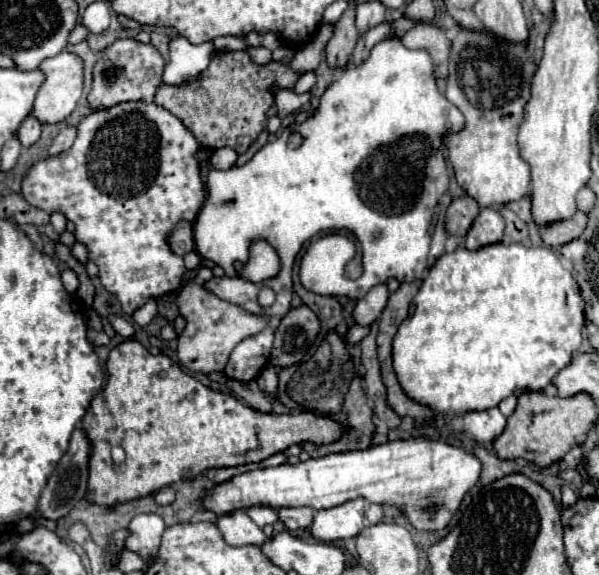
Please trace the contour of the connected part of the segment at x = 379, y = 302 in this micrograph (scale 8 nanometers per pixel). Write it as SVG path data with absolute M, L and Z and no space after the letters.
M376 285L372 287L362 299L358 299L356 303L356 309L354 309L354 319L360 323L360 325L370 325L374 323L382 309L386 307L388 303L388 297L390 297L390 291L386 285Z

